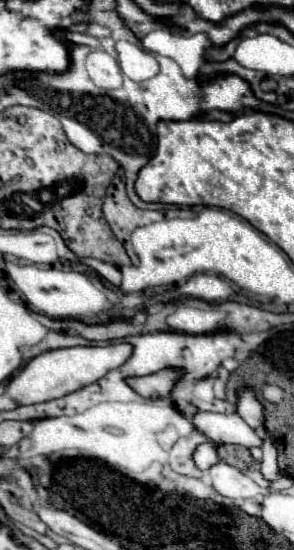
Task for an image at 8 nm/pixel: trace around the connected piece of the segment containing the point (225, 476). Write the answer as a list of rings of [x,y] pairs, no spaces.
[[[217,462],[215,466],[211,466],[209,476],[211,476],[211,484],[217,490],[217,494],[221,498],[229,498],[233,502],[255,498],[253,494],[263,494],[265,492],[249,476],[245,476],[241,470],[233,468],[225,462]]]

